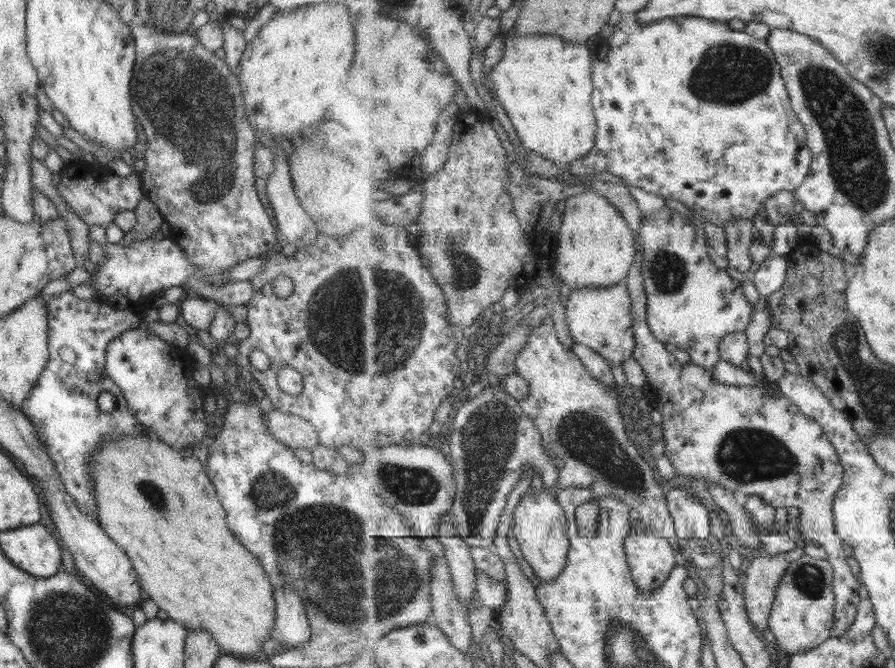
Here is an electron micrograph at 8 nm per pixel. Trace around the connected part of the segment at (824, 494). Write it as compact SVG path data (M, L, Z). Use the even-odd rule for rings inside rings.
M636 241L636 261L625 283L632 298L632 318L634 319L634 335L636 347L634 359L645 369L650 382L656 386L655 398L651 398L649 405L660 411L666 454L673 464L677 475L704 480L708 484L720 484L731 491L742 491L747 496L759 496L769 505L776 508L796 507L800 512L802 523L802 539L806 542L823 546L829 555L829 563L835 571L834 593L835 612L828 631L831 637L841 637L851 628L857 616L857 604L861 602L859 589L863 583L855 578L851 566L847 564L844 542L836 533L834 523L834 501L845 477L844 467L834 444L825 435L825 431L815 422L807 418L806 414L780 389L777 385L769 388L765 385L735 386L722 383L714 379L712 369L706 369L691 361L680 363L674 353L667 352L667 348L654 335L648 323L648 298L642 273L643 255L640 242Z

